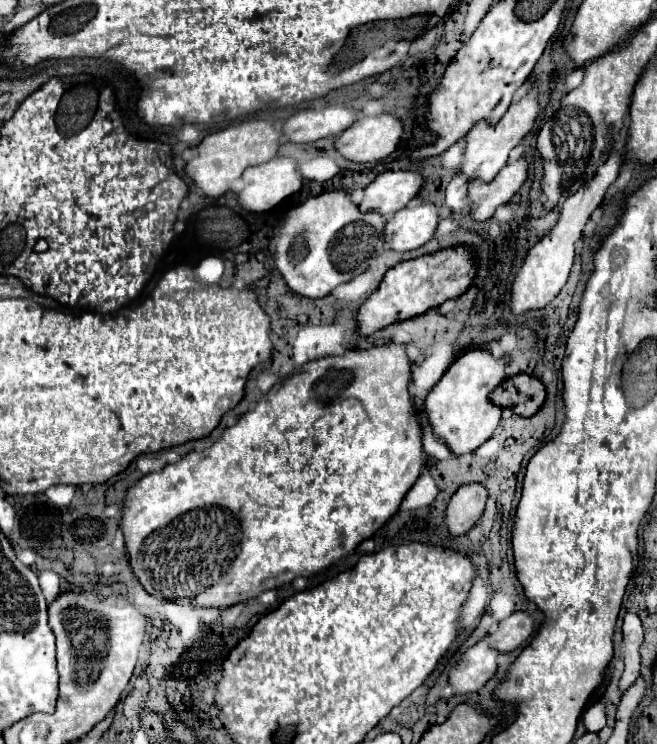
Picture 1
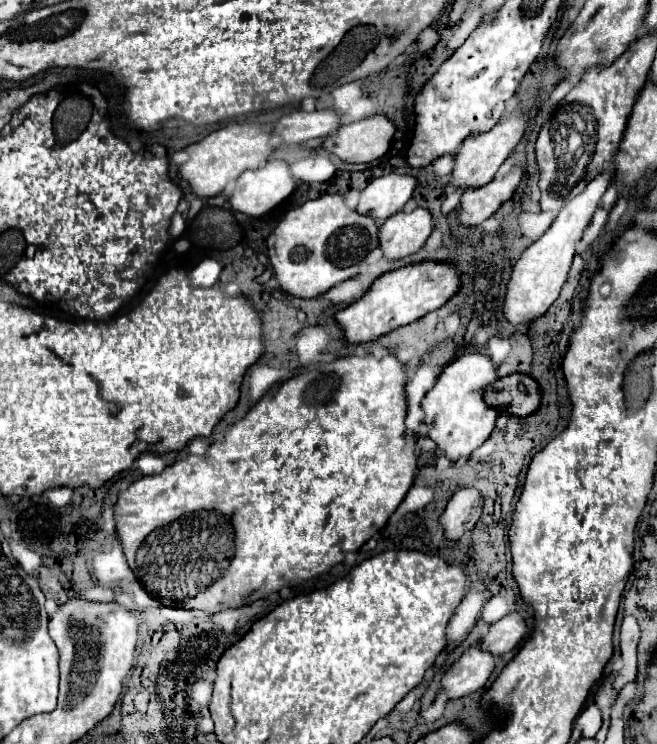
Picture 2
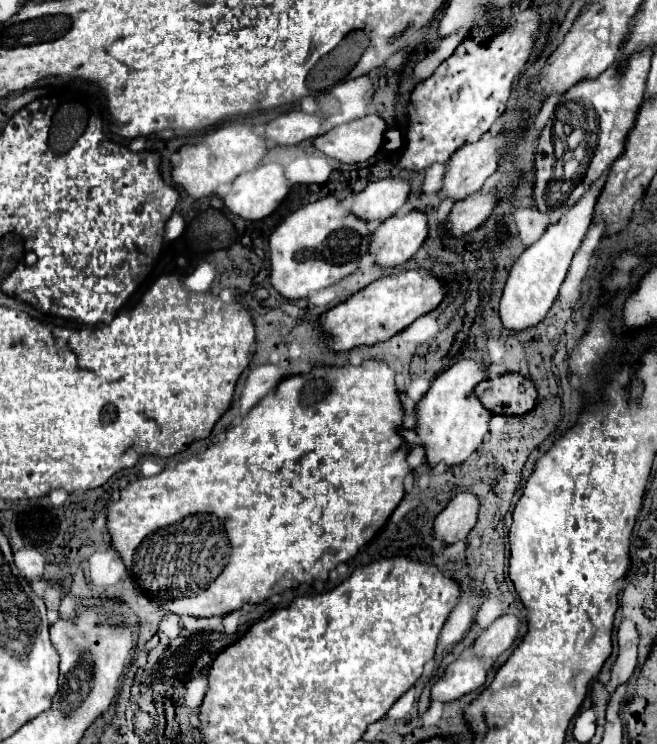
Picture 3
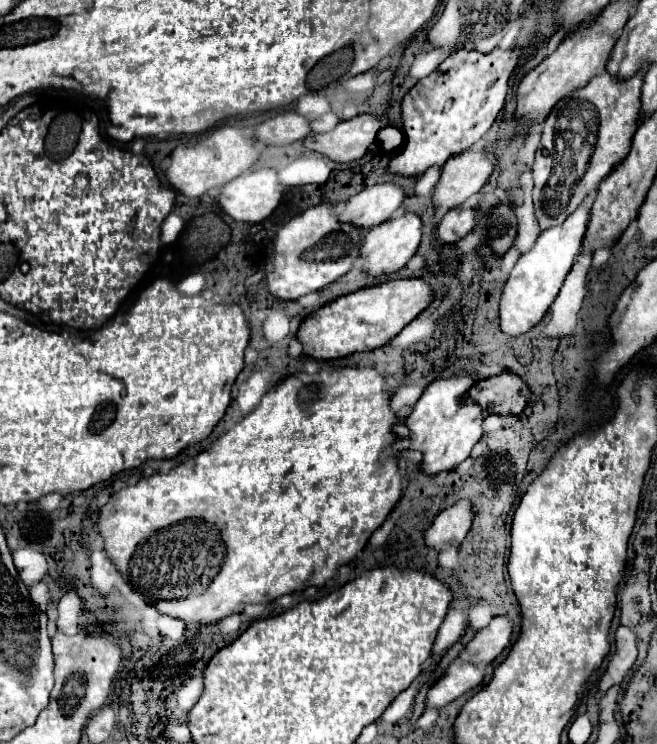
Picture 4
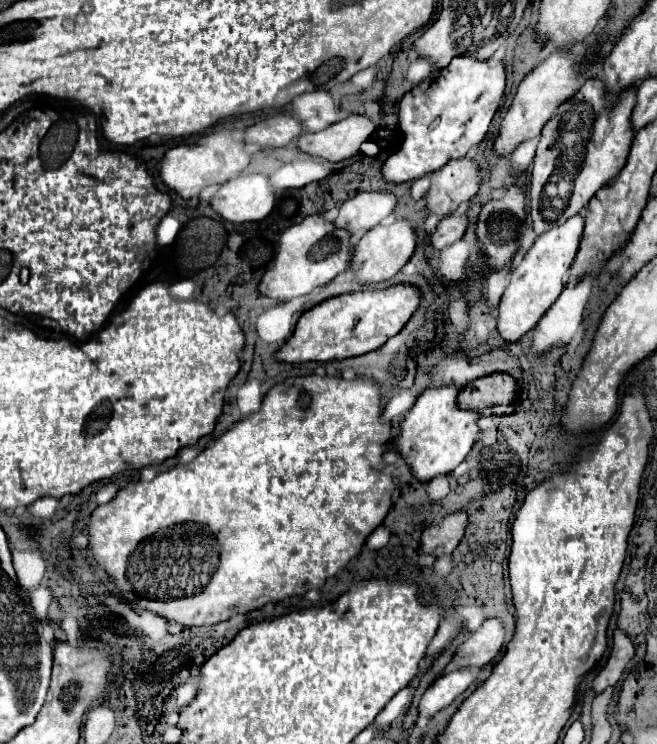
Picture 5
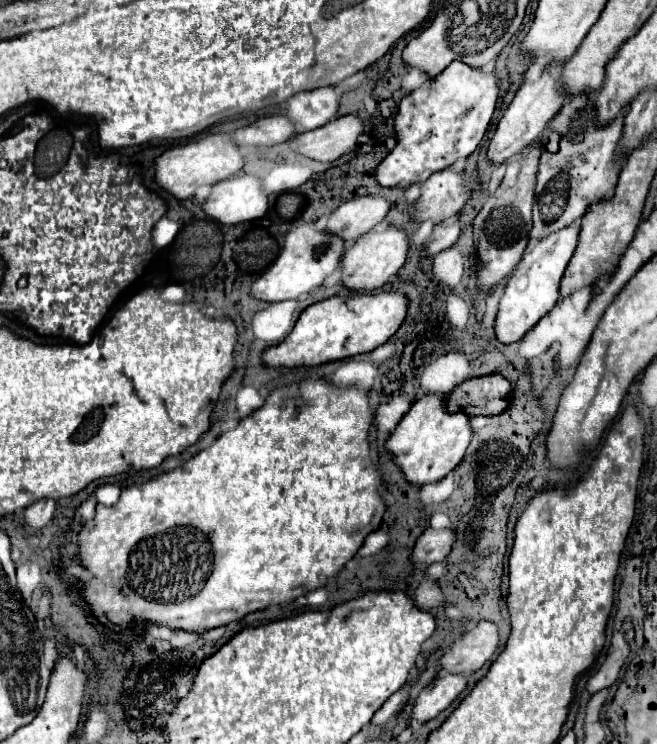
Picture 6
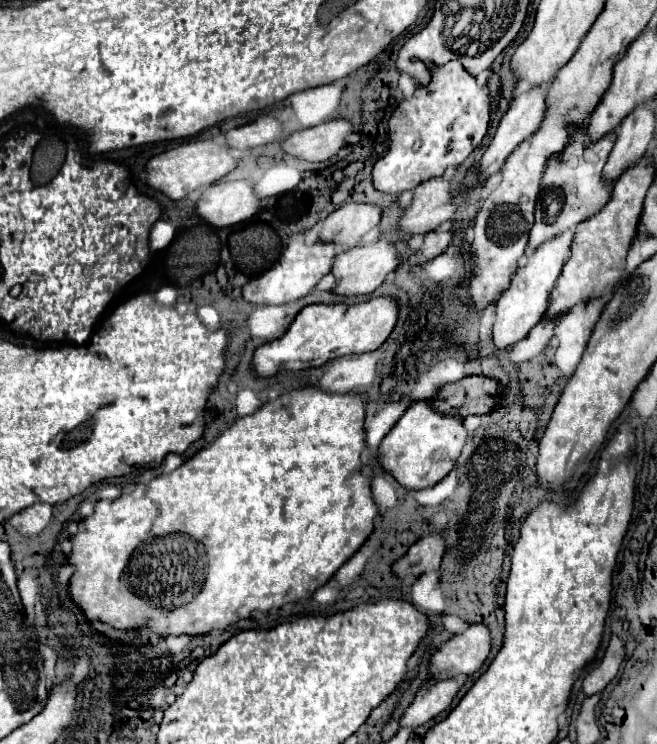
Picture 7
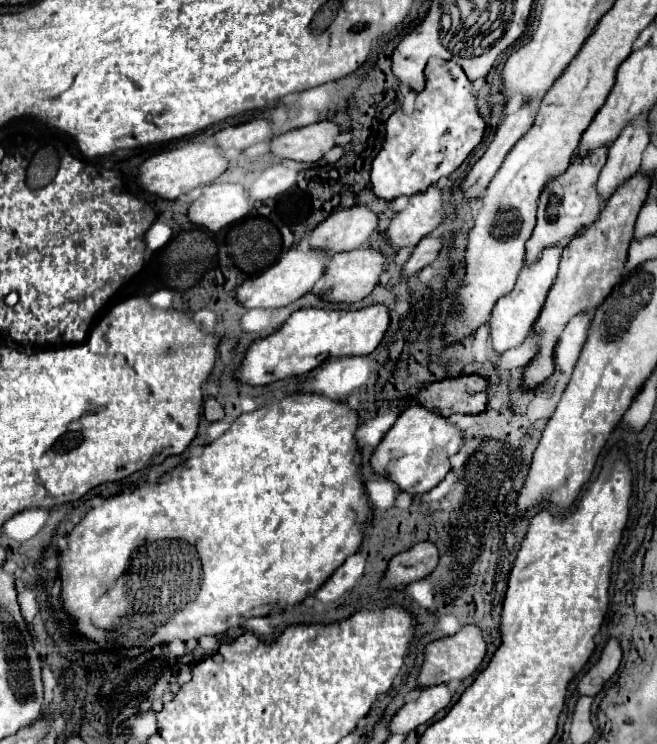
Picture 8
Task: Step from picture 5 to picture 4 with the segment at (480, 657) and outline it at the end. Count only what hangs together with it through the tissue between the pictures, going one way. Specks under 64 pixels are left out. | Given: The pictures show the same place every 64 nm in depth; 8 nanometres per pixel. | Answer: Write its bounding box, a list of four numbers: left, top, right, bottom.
[464,616,512,664]

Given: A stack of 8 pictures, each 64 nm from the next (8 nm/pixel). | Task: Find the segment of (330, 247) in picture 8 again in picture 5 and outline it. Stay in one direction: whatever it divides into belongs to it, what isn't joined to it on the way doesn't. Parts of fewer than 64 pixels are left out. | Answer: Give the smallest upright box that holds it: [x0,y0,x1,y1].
[336,192,396,238]

